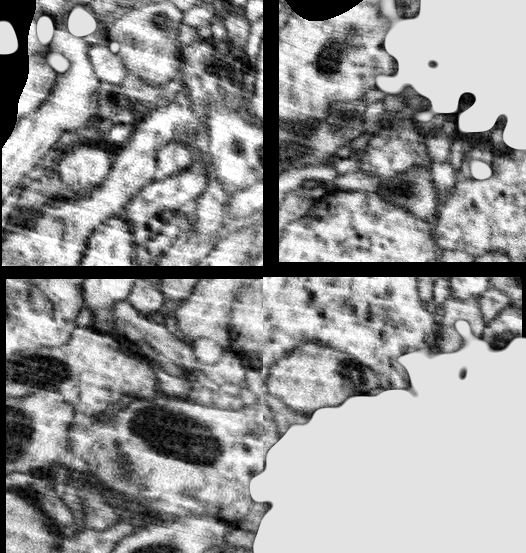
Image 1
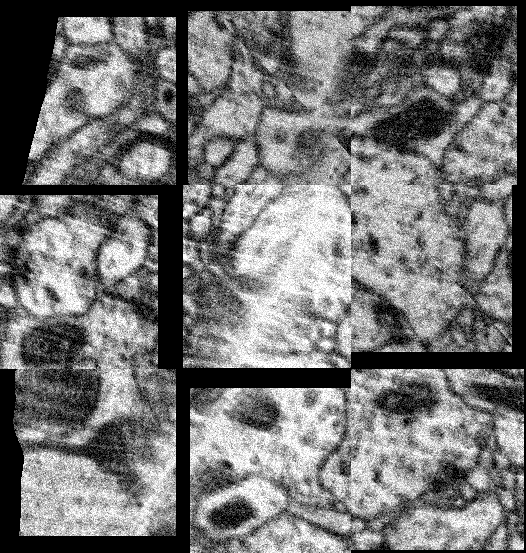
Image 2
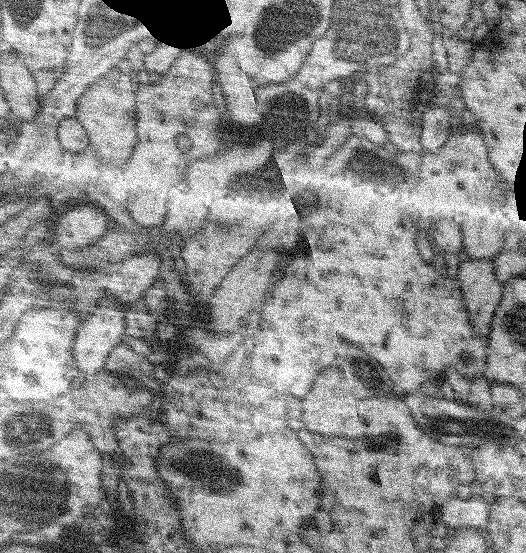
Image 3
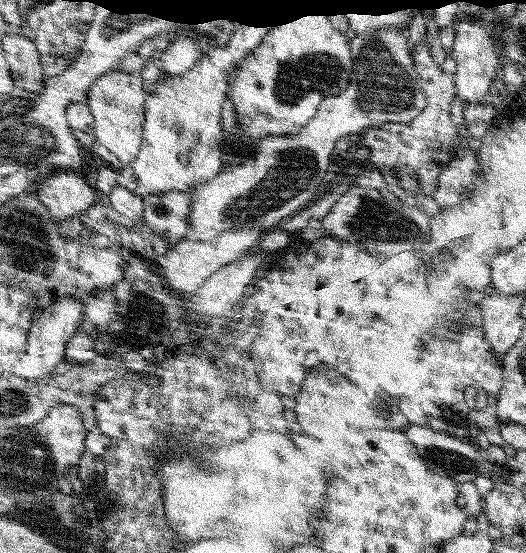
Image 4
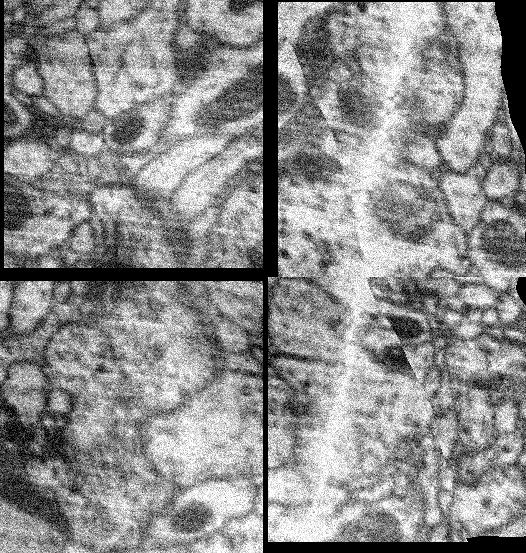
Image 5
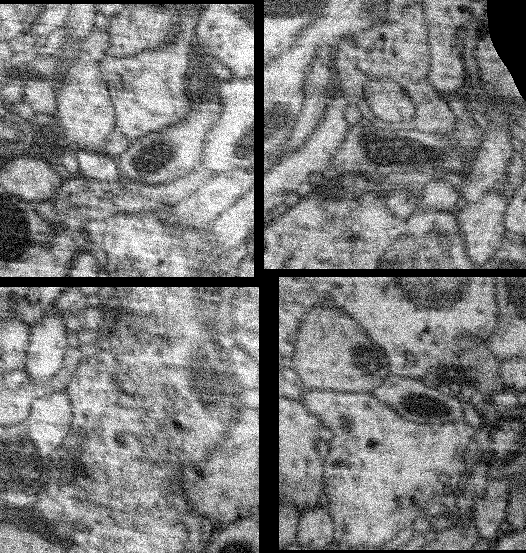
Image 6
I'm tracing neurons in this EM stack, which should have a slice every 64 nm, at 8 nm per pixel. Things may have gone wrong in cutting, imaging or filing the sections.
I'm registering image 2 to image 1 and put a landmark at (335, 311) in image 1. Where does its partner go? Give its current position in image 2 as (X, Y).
(364, 251)

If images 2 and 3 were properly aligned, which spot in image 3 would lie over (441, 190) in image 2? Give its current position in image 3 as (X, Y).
(424, 263)

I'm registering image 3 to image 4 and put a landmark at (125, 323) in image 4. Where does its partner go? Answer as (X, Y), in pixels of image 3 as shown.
(157, 330)

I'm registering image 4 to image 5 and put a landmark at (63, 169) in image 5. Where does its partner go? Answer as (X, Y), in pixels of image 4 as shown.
(94, 216)

